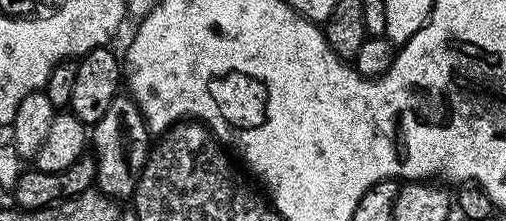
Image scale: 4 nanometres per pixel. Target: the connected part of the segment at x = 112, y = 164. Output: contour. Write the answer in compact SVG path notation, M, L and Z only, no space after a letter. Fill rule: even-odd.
M115 97L112 107L104 111L104 119L100 119L92 127L92 153L98 163L97 188L115 199L133 198L134 188L142 178L151 148L152 134L147 129L146 120L133 97Z

